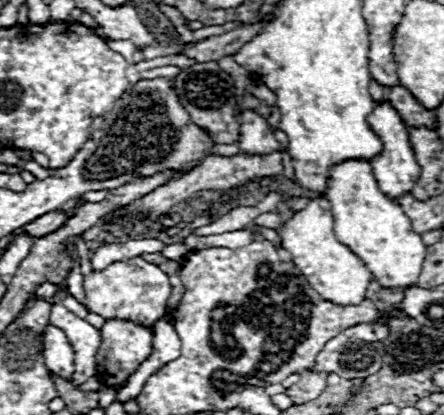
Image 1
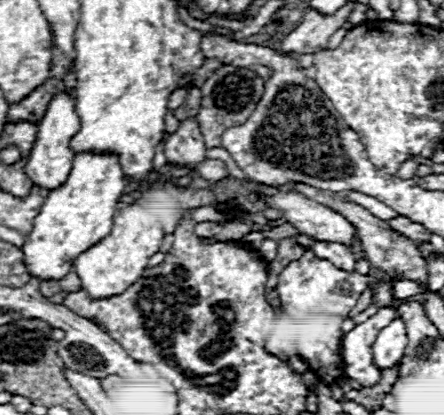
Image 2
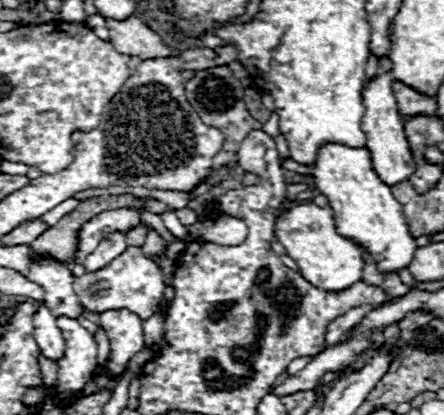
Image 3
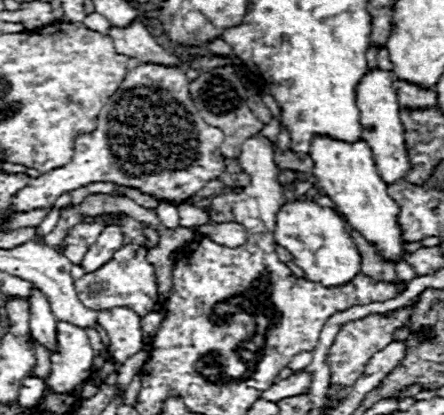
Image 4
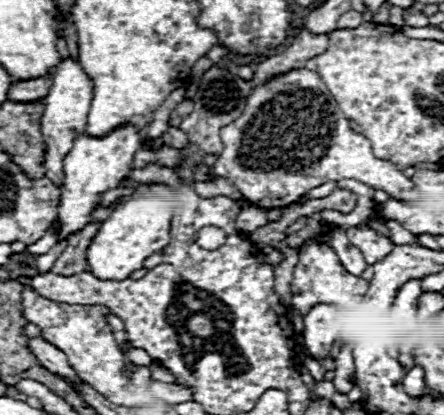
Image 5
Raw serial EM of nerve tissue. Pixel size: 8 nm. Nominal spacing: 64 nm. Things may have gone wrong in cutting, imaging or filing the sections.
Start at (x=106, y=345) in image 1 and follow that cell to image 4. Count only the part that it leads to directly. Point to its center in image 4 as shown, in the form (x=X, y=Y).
(x=124, y=327)

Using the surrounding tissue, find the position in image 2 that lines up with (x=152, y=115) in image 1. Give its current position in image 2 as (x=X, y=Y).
(x=291, y=115)

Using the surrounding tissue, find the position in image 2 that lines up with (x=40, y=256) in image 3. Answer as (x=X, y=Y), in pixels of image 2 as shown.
(x=403, y=256)

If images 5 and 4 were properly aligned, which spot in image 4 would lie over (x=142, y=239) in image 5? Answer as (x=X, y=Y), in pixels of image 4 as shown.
(x=301, y=239)

